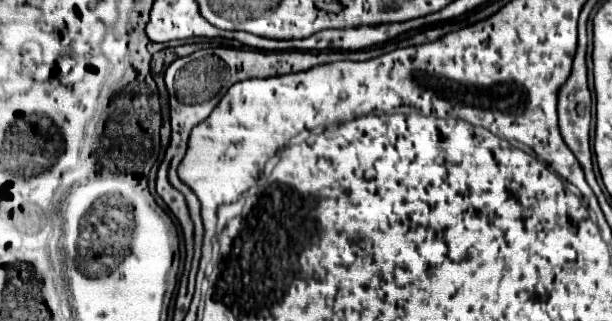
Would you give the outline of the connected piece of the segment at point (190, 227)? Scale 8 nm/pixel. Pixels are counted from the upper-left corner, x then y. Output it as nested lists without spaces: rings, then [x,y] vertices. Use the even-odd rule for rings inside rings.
[[[160,166],[158,172],[158,180],[156,180],[156,192],[162,196],[162,200],[168,204],[168,208],[174,212],[174,216],[180,220],[182,228],[184,228],[184,238],[186,238],[186,250],[192,252],[190,248],[194,246],[194,224],[192,218],[188,214],[188,206],[184,200],[184,194],[180,190],[176,190],[170,180],[168,180],[168,166]],[[164,178],[164,180],[162,180]]]

